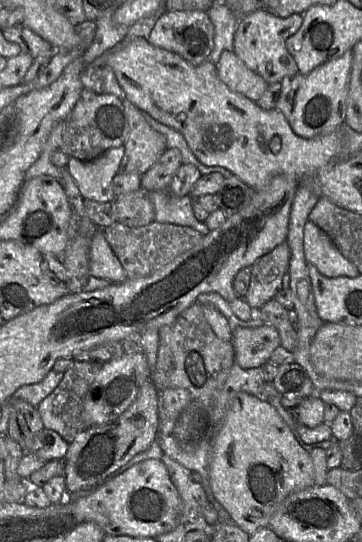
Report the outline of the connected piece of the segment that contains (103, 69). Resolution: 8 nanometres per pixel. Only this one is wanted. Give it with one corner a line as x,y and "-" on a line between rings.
104,52
85,67
80,77
81,83
84,89
89,89
94,93
111,94
123,98
124,92
112,69
107,65
108,54

